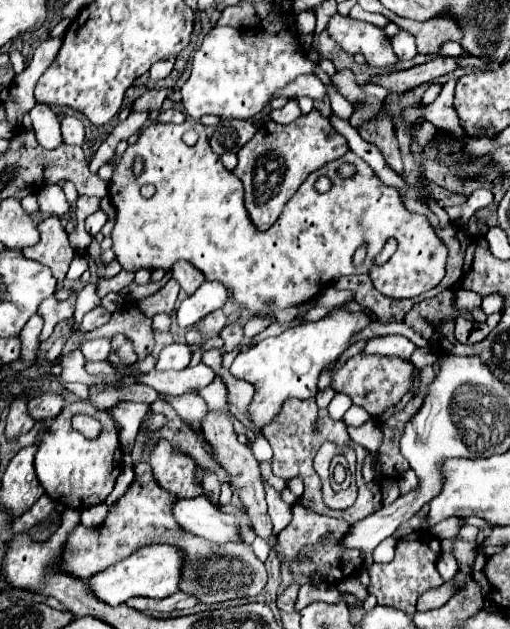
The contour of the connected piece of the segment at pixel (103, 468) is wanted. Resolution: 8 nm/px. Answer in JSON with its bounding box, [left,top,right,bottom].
[35,401,123,511]

